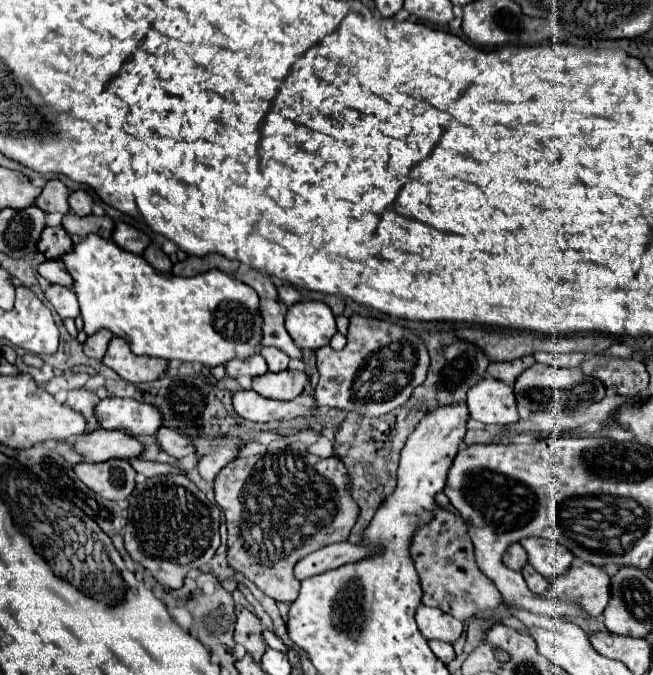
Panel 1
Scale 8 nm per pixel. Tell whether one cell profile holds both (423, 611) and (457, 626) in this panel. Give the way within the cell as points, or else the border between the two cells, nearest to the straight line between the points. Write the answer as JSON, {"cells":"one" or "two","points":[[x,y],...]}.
{"cells":"one","points":[[456,633]]}

